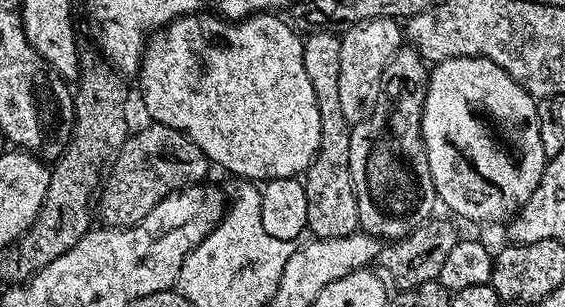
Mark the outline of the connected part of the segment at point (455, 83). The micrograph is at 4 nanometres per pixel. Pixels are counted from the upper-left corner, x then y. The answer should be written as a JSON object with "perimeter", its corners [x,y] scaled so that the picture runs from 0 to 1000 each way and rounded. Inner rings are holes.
{"perimeter":[[[828,179],[827,186],[805,186],[786,192],[782,205],[772,208],[759,235],[759,274],[752,293],[749,329],[749,459],[756,485],[756,537],[763,550],[763,590],[773,619],[773,645],[779,671],[804,687],[816,713],[832,713],[837,726],[887,726],[908,710],[917,687],[927,674],[931,655],[947,629],[954,603],[958,570],[965,560],[968,508],[961,498],[961,446],[954,446],[954,368],[950,365],[950,322],[938,309],[919,264],[912,264],[876,199],[857,192],[851,179]]]}

